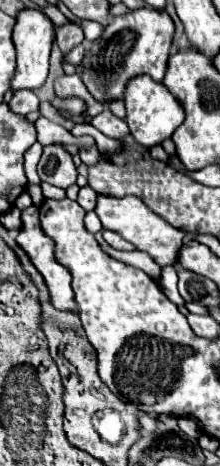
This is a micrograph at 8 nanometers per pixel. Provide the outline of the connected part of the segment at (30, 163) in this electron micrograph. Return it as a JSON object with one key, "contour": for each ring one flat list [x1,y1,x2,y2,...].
{"contour":[[35,143,35,145,31,145,31,149,24,154,24,169,25,173,27,173,27,181,33,183,33,185,41,185,39,175,37,175,37,163,39,163,41,151,43,151,43,145,41,145,41,143]]}

